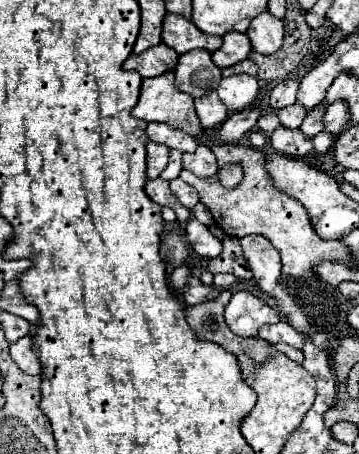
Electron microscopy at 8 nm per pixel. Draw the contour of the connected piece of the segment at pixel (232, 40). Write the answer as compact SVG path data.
M228 32L228 34L224 34L222 48L212 52L212 60L218 68L226 68L226 66L238 64L240 60L248 58L250 50L252 50L252 46L250 46L250 40L246 34Z

